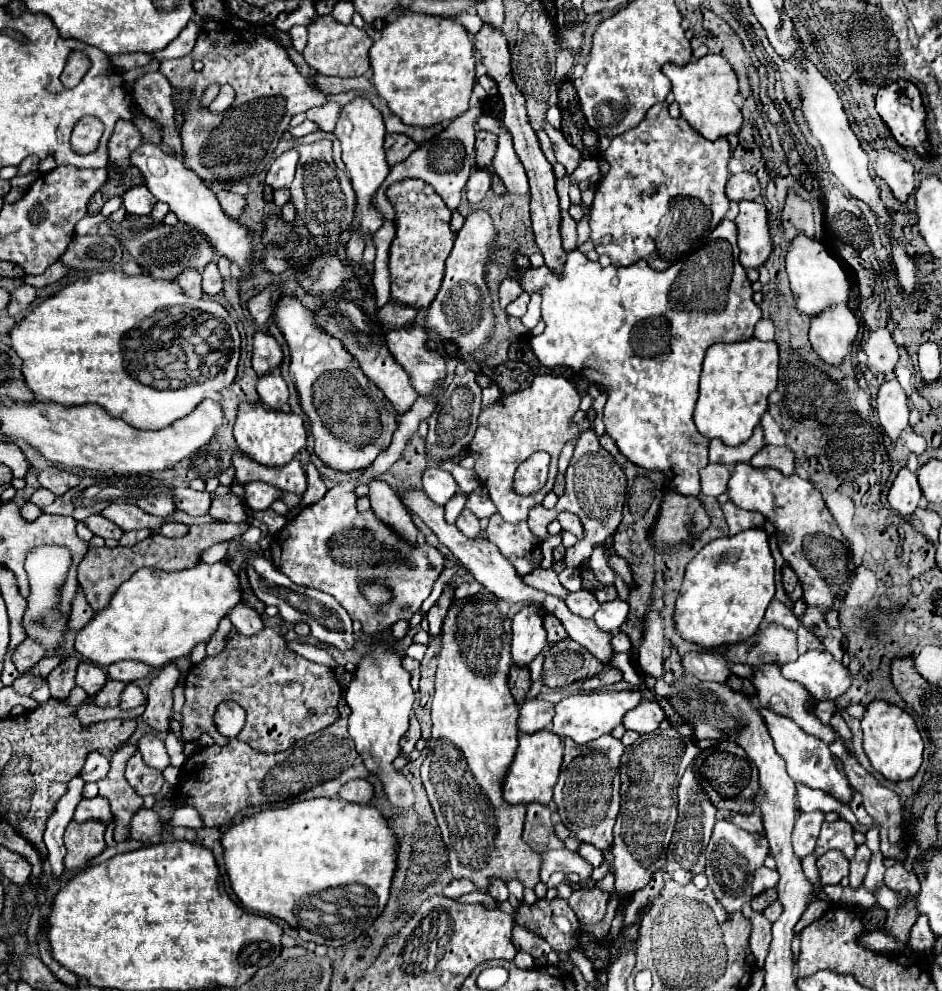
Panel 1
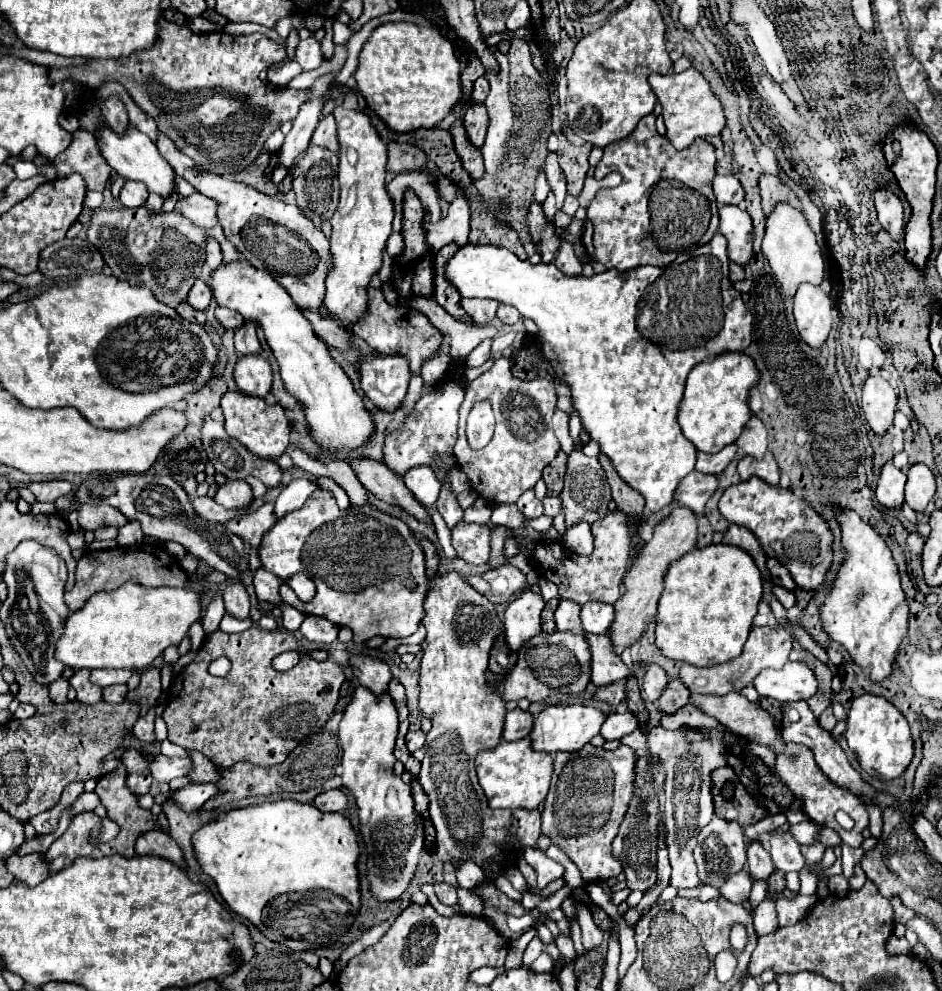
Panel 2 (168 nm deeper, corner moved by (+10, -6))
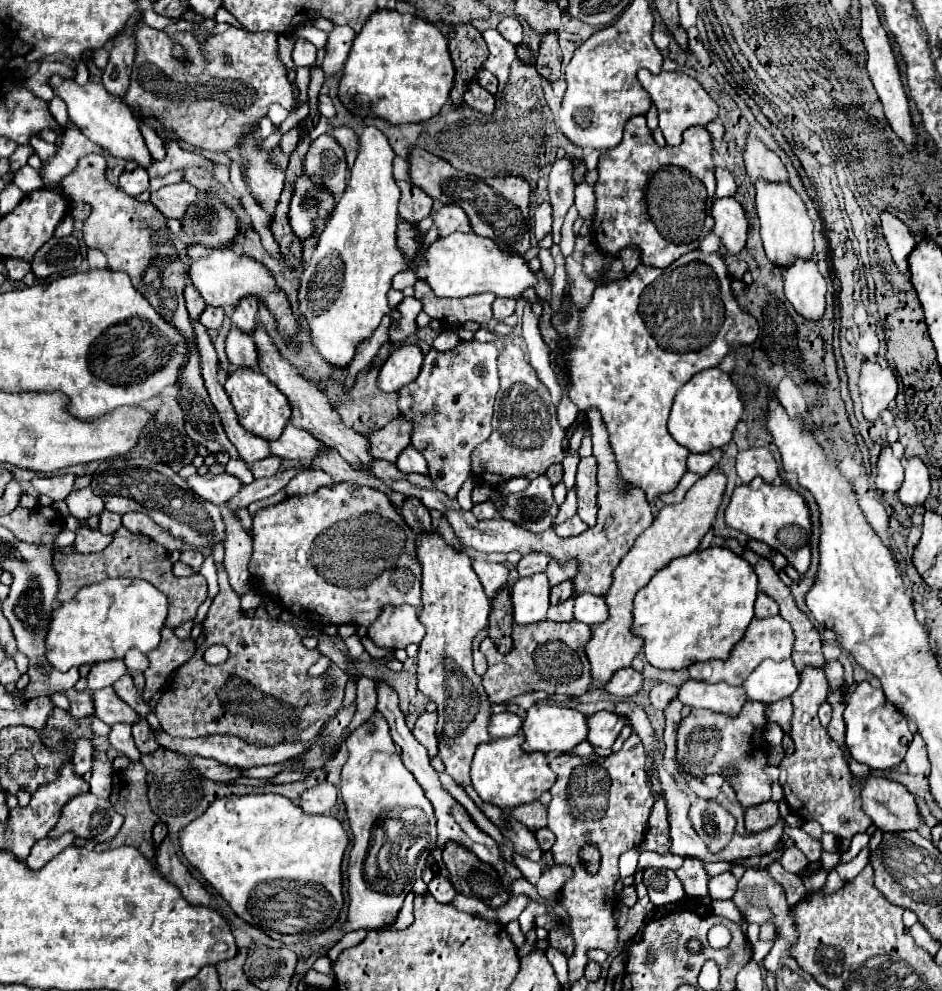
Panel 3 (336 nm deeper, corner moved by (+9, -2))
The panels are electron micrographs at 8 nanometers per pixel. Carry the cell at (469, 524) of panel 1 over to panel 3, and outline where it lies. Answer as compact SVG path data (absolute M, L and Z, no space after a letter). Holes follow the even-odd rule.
M464 343L456 345L450 351L430 349L424 357L424 367L412 383L404 385L398 391L398 409L408 421L412 421L412 445L426 457L430 479L436 483L440 491L448 497L456 497L462 483L470 477L470 453L476 445L486 441L492 433L492 413L494 399L498 393L498 371L496 371L496 355L498 349L492 343Z

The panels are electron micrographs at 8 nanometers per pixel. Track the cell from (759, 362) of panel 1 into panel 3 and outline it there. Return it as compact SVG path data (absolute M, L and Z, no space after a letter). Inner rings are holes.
M712 367L694 375L676 395L674 407L668 421L670 435L686 447L690 453L708 453L720 449L732 439L732 431L744 413L738 387L732 383L730 375Z

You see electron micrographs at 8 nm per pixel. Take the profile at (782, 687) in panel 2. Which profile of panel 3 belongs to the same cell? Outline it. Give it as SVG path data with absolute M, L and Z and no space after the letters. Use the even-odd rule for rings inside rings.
M792 659L786 661L762 661L754 673L744 681L746 697L752 701L774 703L784 697L790 697L800 685L800 675L792 665Z

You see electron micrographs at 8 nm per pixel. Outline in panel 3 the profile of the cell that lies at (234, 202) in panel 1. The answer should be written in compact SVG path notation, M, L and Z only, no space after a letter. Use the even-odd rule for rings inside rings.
M180 181L180 183L166 185L166 187L158 189L158 191L152 191L150 203L160 213L164 213L164 217L180 219L186 213L188 205L192 205L196 201L196 195L198 195L196 187L192 187L186 181Z

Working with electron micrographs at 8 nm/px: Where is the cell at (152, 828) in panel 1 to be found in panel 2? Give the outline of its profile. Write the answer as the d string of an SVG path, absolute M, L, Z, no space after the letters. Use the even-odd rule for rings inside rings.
M151 829L149 833L143 833L137 843L135 843L135 851L137 855L159 855L159 857L165 857L169 861L173 861L175 865L183 867L185 869L185 863L183 863L183 853L181 849L177 847L177 843L161 829Z

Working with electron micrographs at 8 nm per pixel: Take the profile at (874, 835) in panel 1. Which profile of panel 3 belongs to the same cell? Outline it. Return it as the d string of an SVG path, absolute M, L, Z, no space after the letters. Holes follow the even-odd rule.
M806 667L802 671L802 683L792 695L792 739L796 751L790 757L784 757L780 763L780 785L792 813L800 815L802 819L818 821L824 833L832 833L838 839L852 839L854 835L864 833L872 821L860 805L860 791L852 785L854 779L842 751L818 721L818 709L826 701L826 695L828 681L824 671ZM840 817L846 817L848 823L840 823Z

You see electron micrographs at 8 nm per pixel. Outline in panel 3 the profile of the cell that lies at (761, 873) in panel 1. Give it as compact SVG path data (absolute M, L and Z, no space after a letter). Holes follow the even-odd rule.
M724 871L708 881L708 891L712 899L732 899L732 895L736 893L736 885L738 879L730 871Z

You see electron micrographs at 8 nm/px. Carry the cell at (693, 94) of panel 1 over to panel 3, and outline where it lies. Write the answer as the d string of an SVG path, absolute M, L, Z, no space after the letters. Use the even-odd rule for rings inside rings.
M642 69L638 71L640 85L648 91L652 103L658 109L658 127L666 139L666 145L680 145L682 133L688 127L694 125L708 125L718 115L718 105L712 101L712 97L702 89L702 85L680 71L662 71L658 75L652 75L650 71Z

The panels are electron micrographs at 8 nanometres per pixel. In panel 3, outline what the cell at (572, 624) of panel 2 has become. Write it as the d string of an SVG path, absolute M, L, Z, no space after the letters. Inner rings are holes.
M566 599L566 601L558 603L558 605L552 605L552 607L548 609L546 619L556 621L556 623L560 623L560 621L572 621L572 619L574 619L572 609L574 609L574 599Z

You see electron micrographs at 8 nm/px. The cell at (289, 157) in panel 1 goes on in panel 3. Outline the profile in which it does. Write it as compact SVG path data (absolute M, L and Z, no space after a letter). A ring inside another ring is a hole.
M334 27L332 29L332 33L328 35L326 55L322 61L322 71L326 73L326 77L332 77L342 71L344 61L350 53L354 35L356 35L356 31L352 27Z

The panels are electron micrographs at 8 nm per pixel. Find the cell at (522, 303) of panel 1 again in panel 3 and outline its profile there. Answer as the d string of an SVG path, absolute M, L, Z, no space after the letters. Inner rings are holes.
M496 297L496 301L492 303L492 313L496 321L504 321L506 317L510 317L514 313L516 307L516 299L508 299L508 297Z

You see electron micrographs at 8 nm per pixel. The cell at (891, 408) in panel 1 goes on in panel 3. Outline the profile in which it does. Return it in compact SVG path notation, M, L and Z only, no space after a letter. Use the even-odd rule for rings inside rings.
M864 361L860 369L858 391L860 391L862 413L866 421L876 421L880 417L880 411L888 409L888 403L896 397L898 383L890 367Z

